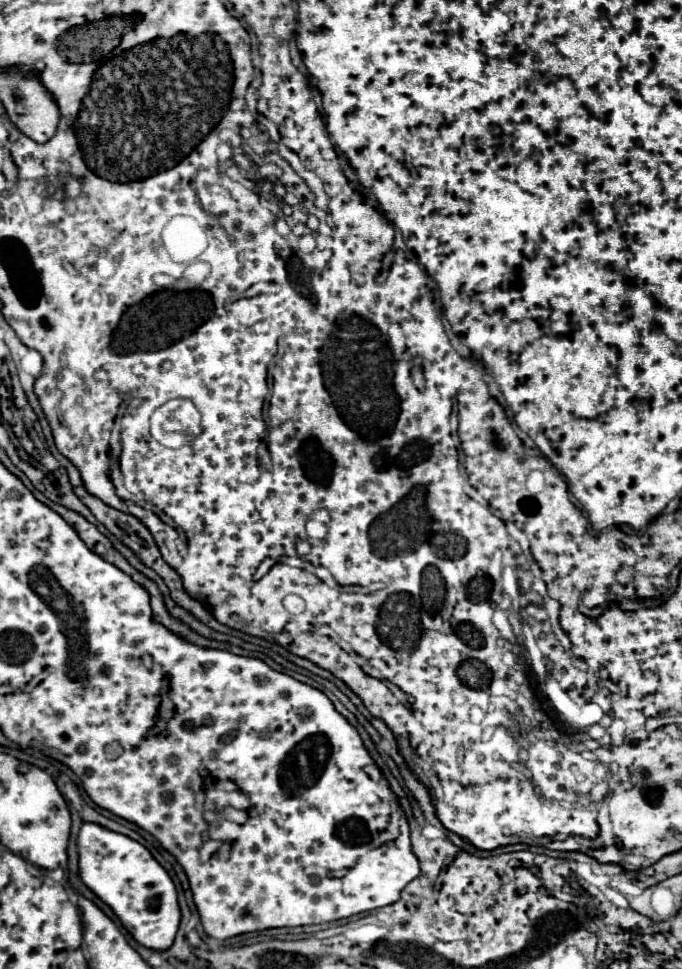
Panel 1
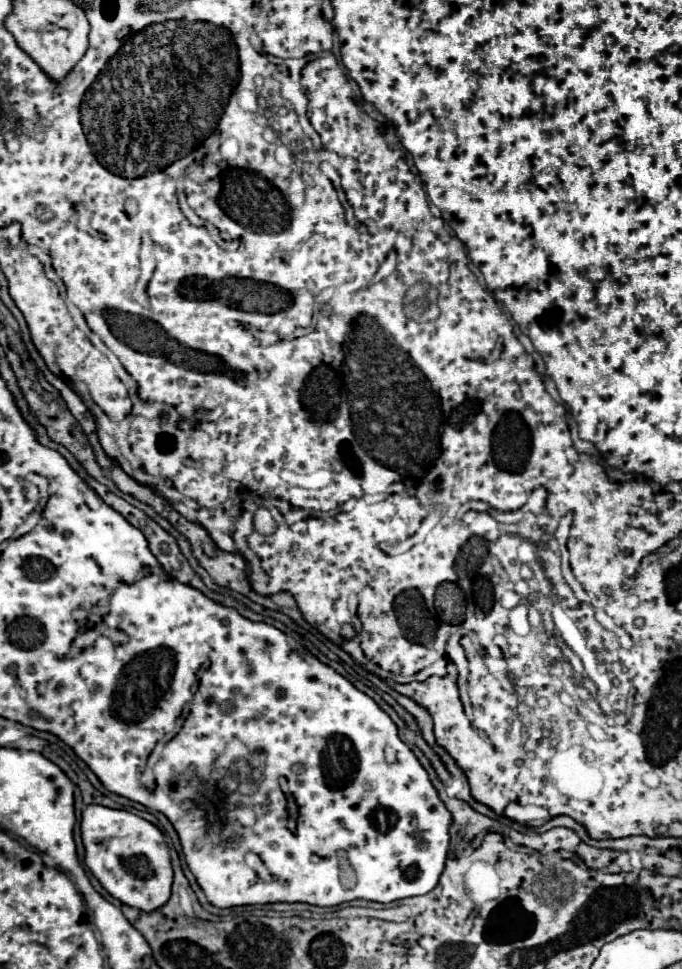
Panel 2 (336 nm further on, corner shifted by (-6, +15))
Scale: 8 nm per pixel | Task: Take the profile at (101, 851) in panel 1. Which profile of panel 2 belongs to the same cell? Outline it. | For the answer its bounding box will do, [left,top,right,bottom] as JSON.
[81,804,173,912]

